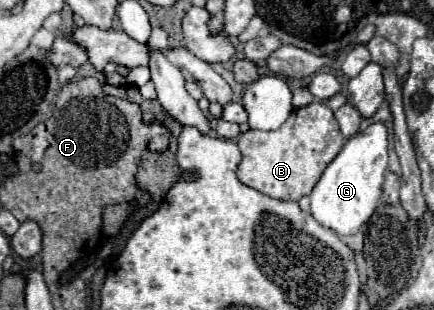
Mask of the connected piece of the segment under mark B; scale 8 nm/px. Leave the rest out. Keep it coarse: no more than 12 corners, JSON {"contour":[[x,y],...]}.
{"contour":[[327,104],[237,136],[237,178],[271,198],[313,190],[345,138]]}

